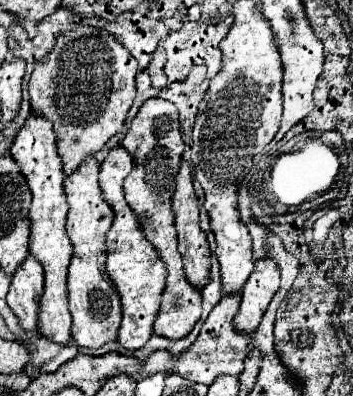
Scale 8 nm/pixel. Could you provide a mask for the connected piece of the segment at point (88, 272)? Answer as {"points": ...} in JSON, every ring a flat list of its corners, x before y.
{"points":[[88,157,88,161,82,161,82,165,70,177,64,179,64,193,70,205,66,231,74,245,72,261,68,267,68,303,70,303,70,313,74,319,72,339,78,347,98,349,104,343,116,339,120,319,122,319,122,307,120,307,120,295,116,293,116,287,112,285,104,269,104,263,106,263,104,241,114,221,114,211,102,197,102,189,98,185,96,157]]}

